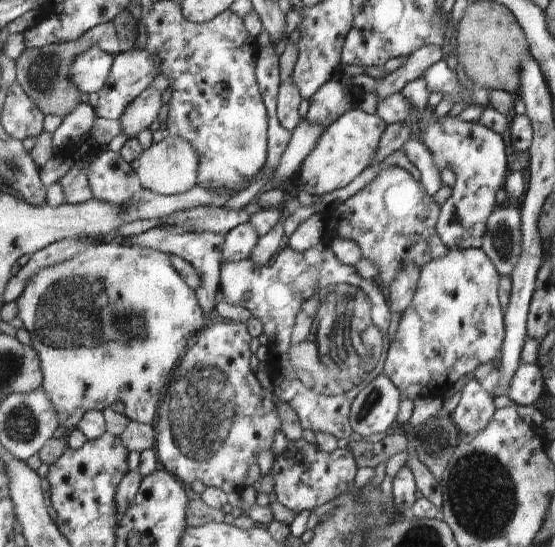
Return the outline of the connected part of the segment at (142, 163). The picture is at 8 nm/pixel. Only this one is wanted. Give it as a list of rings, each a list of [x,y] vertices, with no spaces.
[[[167,136],[143,150],[139,157],[138,177],[147,190],[169,196],[181,194],[196,185],[197,169],[200,164],[197,150],[182,136]]]

